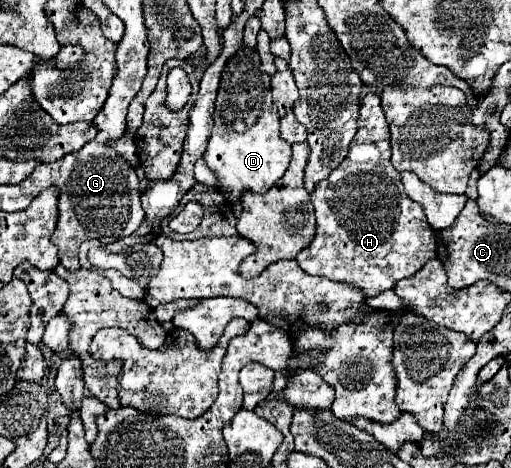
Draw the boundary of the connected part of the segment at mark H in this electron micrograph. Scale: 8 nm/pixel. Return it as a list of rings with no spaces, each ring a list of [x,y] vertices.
[[[368,94],[360,106],[358,132],[350,144],[350,152],[330,178],[320,182],[312,192],[312,204],[316,210],[316,236],[312,244],[298,254],[298,266],[312,276],[324,276],[328,280],[346,282],[362,290],[364,296],[378,296],[384,290],[392,290],[398,280],[414,276],[426,260],[436,256],[436,240],[426,214],[418,202],[412,202],[402,186],[396,170],[384,170],[390,162],[390,132],[380,106],[378,94]]]

